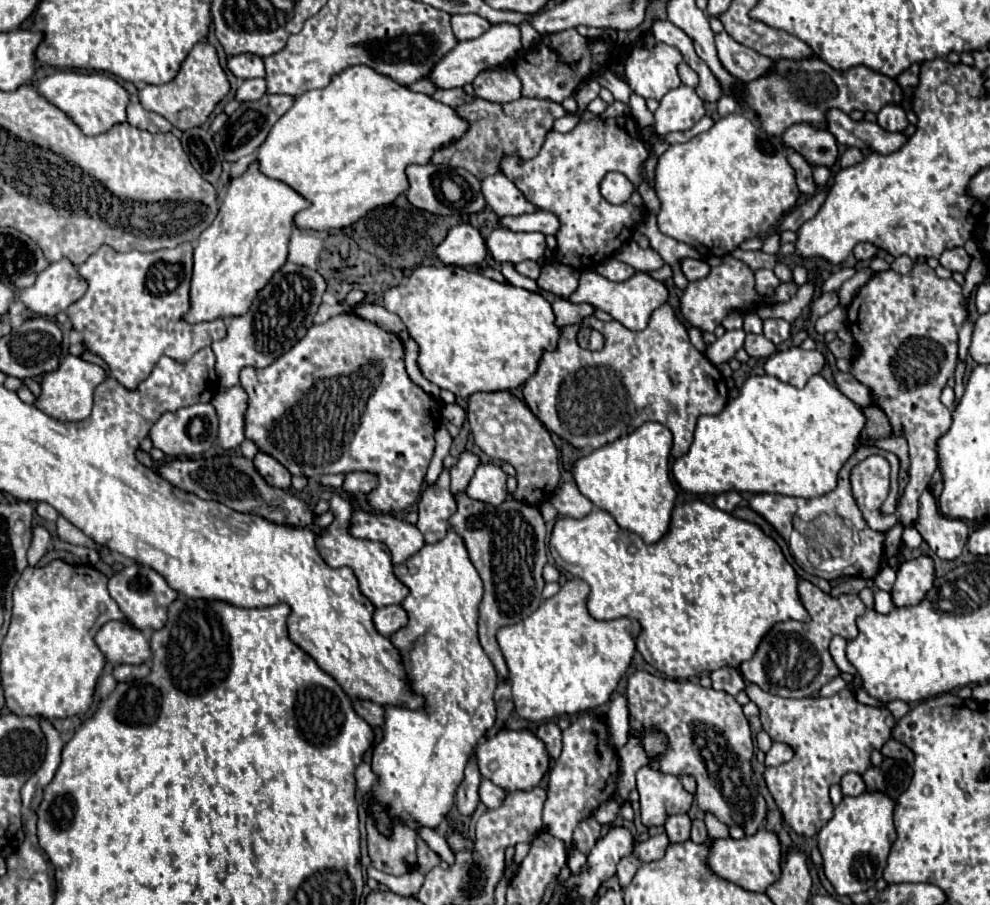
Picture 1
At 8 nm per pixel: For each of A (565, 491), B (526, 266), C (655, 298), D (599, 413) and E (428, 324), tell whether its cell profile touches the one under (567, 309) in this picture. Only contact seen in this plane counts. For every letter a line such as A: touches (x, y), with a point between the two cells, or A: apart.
A: apart
B: apart
C: touches (581, 303)
D: touches (576, 323)
E: touches (554, 317)

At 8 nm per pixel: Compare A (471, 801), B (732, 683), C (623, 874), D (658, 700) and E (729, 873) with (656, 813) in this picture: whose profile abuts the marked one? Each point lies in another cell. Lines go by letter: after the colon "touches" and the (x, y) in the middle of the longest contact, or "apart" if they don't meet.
A: apart
B: apart
C: apart
D: touches (664, 772)
E: apart

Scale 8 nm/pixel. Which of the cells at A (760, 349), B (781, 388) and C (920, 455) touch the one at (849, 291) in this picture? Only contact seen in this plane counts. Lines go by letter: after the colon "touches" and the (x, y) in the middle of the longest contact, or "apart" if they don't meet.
A: apart
B: apart
C: touches (858, 291)

